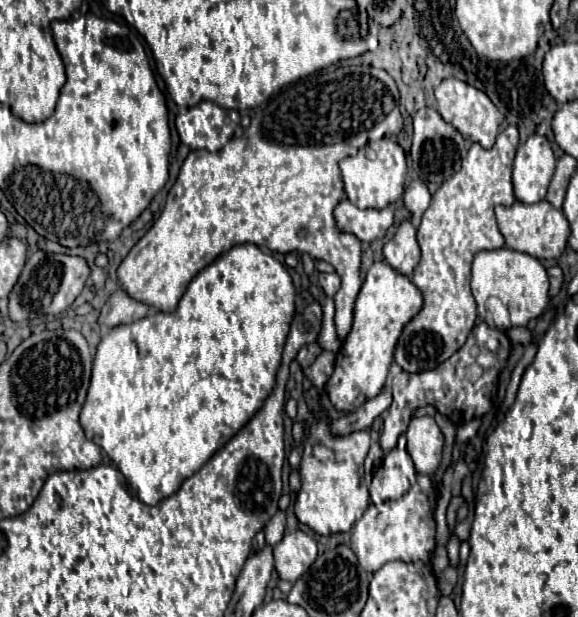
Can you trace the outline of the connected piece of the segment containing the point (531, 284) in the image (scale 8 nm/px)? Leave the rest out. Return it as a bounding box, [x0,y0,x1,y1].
[472,247,550,327]

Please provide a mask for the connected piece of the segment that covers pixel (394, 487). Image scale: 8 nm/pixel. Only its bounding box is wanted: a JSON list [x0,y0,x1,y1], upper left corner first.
[370,448,414,505]

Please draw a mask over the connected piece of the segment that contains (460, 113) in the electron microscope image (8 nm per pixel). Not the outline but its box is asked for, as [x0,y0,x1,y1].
[436,79,504,149]

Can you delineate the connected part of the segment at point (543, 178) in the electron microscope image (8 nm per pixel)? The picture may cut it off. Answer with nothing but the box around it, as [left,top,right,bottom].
[514,135,556,203]

